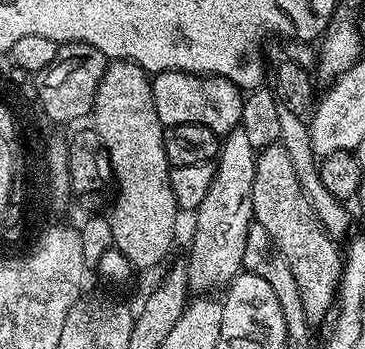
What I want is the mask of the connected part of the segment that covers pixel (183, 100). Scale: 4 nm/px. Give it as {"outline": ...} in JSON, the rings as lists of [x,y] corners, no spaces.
{"outline":[[[159,72],[152,81],[155,114],[159,114],[159,122],[165,128],[184,124],[207,126],[218,138],[224,138],[239,127],[245,96],[227,78],[199,76],[195,72]]]}

